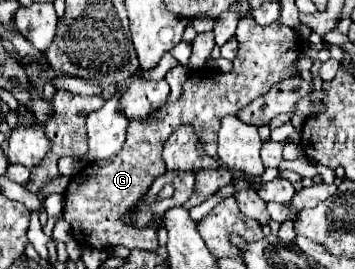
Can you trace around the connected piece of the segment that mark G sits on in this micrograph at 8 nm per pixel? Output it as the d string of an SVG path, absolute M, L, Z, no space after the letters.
M250 16L242 18L236 28L238 38L238 54L233 60L230 73L212 72L208 68L200 68L188 76L184 82L184 92L178 102L170 106L162 106L146 120L130 120L126 142L118 154L108 160L96 160L84 166L72 180L64 194L64 220L72 226L74 238L80 246L92 248L108 248L108 246L126 246L126 248L144 248L144 250L158 250L158 228L124 228L126 216L130 210L144 200L146 192L150 190L154 178L166 172L162 160L162 146L166 138L180 126L192 124L196 134L208 152L208 156L216 156L216 134L218 122L222 116L238 114L242 106L252 102L254 98L266 94L276 82L282 78L290 78L298 74L296 60L290 58L274 58L272 52L280 50L276 46L274 34L268 36L266 42L266 26L258 26Z

